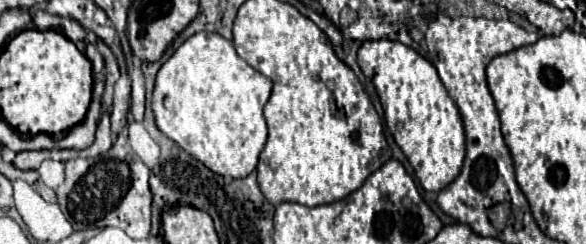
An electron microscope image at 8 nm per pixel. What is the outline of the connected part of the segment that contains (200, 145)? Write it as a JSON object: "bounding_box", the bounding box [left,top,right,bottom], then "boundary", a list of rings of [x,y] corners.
{"bounding_box":[152,33,272,179],"boundary":[[[194,33],[160,67],[152,95],[152,111],[158,129],[178,143],[186,153],[202,161],[210,171],[230,179],[248,177],[256,169],[258,155],[266,143],[266,121],[262,109],[270,99],[270,93],[272,81],[238,57],[232,41],[218,33]]]}

